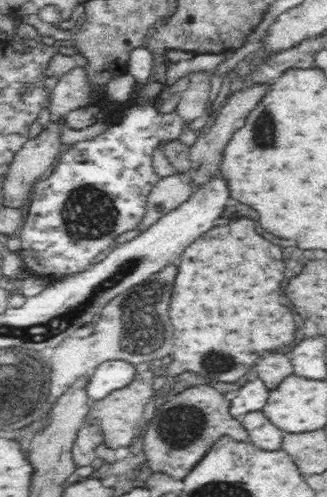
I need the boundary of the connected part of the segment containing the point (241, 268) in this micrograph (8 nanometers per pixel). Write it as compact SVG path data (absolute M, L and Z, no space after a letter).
M244 218L222 228L212 228L186 248L174 286L170 318L176 328L176 346L168 376L174 378L184 372L196 372L204 378L234 384L254 368L258 358L274 354L294 342L296 324L288 302L284 302L284 262L272 258L272 242L256 232L254 220Z

